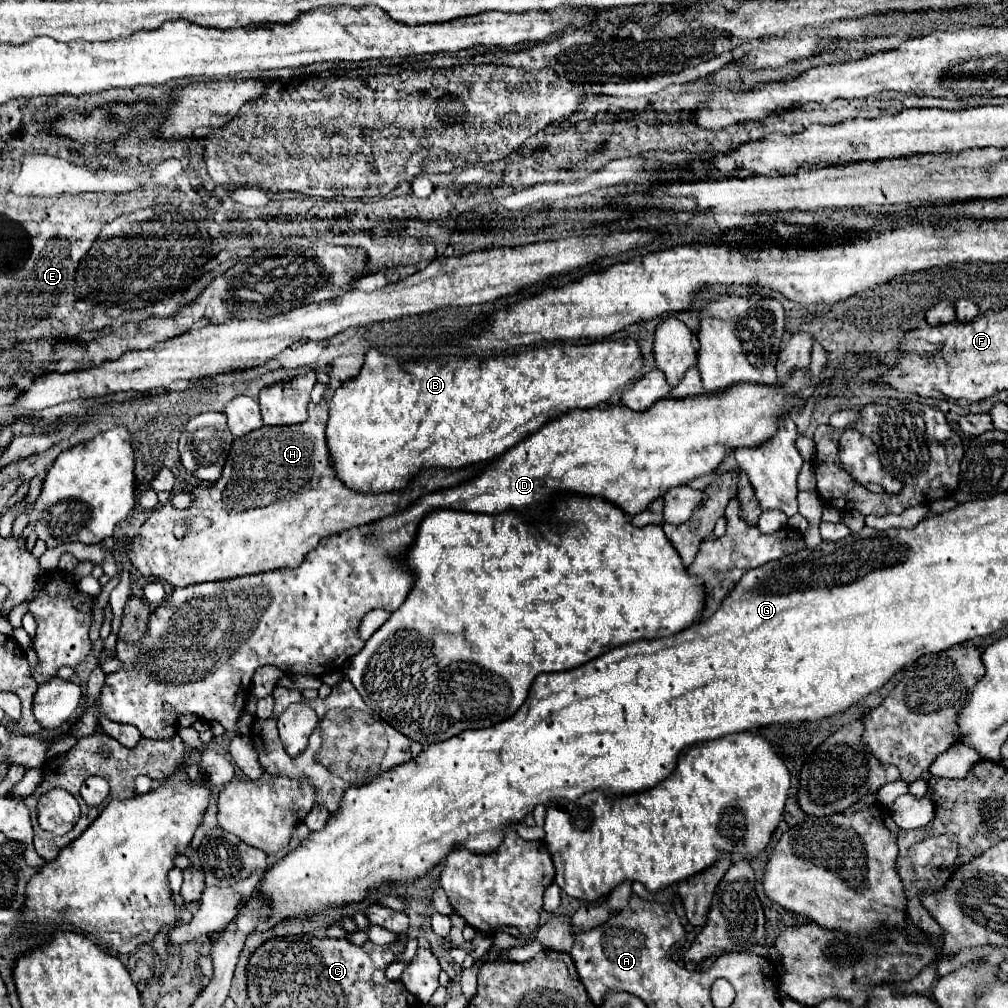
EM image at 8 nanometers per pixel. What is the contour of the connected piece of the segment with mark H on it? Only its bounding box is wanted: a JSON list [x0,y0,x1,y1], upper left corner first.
[128,401,476,587]

